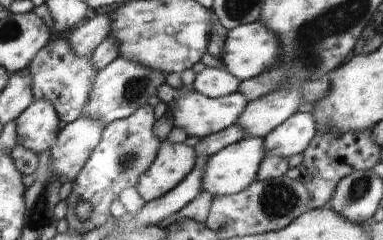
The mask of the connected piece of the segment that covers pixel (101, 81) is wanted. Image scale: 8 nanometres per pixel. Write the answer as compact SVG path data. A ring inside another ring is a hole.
M118 55L111 64L107 64L103 70L97 73L96 84L92 90L92 99L85 108L83 115L103 120L106 126L115 120L132 116L133 112L137 112L140 108L148 105L148 99L157 94L161 84L165 81L166 75L163 72L145 68L133 60L127 60L127 58Z

